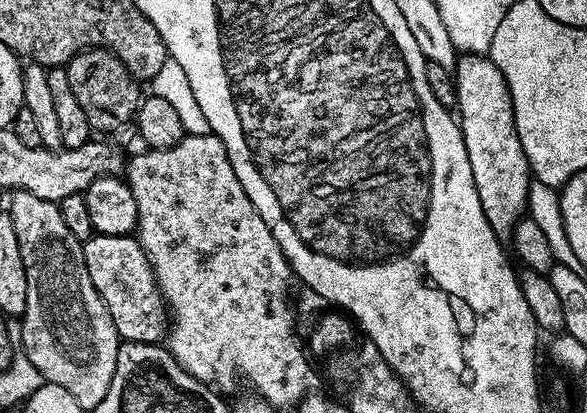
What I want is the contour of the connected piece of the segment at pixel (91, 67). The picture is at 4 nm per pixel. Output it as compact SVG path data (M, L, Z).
M79 50L66 63L64 69L68 84L72 84L72 96L76 96L80 108L84 108L84 116L88 116L91 131L118 130L129 118L131 121L137 115L140 101L139 83L111 50Z

